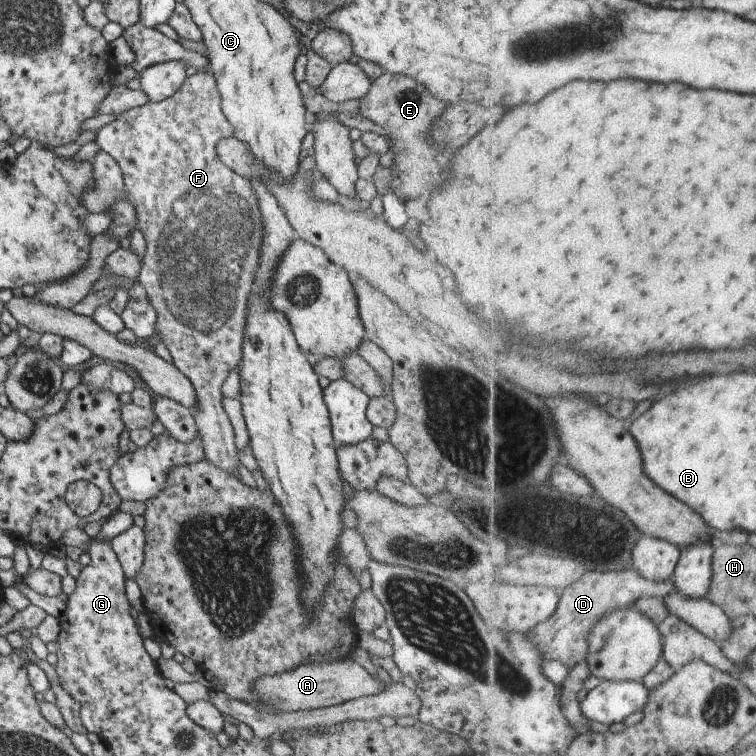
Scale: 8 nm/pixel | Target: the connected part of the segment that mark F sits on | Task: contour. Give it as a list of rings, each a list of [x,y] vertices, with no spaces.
[[[209,70],[197,71],[195,74],[185,77],[183,84],[169,98],[159,102],[148,102],[140,107],[134,107],[123,111],[119,117],[111,123],[104,125],[97,130],[94,142],[100,150],[106,151],[115,162],[123,175],[124,188],[128,193],[128,201],[134,206],[134,212],[137,212],[136,224],[143,233],[146,249],[142,256],[142,269],[137,276],[140,285],[146,290],[146,294],[156,312],[155,332],[159,339],[165,344],[175,368],[189,380],[195,391],[195,402],[191,408],[191,414],[196,426],[196,434],[202,440],[202,449],[204,458],[215,467],[228,472],[236,479],[237,459],[235,444],[233,443],[233,429],[227,419],[227,414],[221,407],[220,398],[222,392],[220,388],[224,378],[235,368],[242,355],[242,340],[246,328],[244,321],[248,313],[248,301],[252,296],[252,287],[254,286],[254,276],[256,275],[257,258],[260,256],[262,243],[262,222],[260,221],[259,197],[256,197],[250,182],[242,176],[237,176],[230,168],[227,168],[216,155],[216,144],[220,139],[233,137],[232,126],[227,122],[225,115],[221,112],[220,96],[214,81],[214,76]]]

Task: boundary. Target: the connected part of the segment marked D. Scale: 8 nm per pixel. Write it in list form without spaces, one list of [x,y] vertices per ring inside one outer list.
[[[635,566],[615,569],[614,571],[589,570],[583,578],[569,584],[559,591],[559,604],[555,614],[549,620],[537,624],[531,629],[530,639],[544,654],[545,660],[559,660],[570,668],[586,658],[590,644],[588,638],[594,626],[607,615],[618,610],[633,607],[639,599],[645,597],[661,597],[676,589],[674,578],[668,581],[652,581],[645,578]]]

